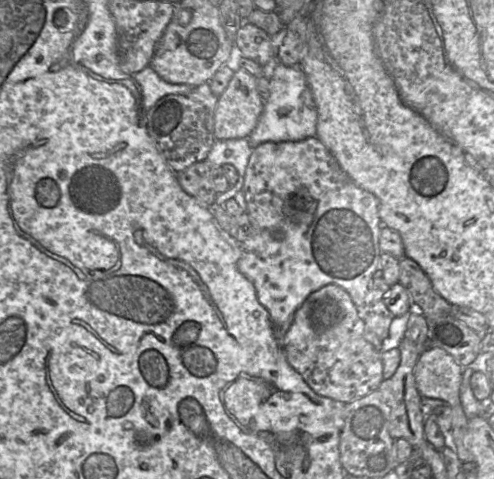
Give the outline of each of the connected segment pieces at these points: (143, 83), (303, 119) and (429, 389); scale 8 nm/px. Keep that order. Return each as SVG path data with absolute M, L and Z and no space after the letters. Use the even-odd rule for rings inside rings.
M150 66L133 75L141 92L143 106L149 110L158 100L170 94L188 94L194 88L164 81Z
M279 61L269 69L270 94L261 117L248 136L252 149L264 142L301 141L316 137L317 110L307 77L300 66L286 66Z
M427 348L414 368L416 388L421 397L440 399L450 406L461 405L460 386L464 368L445 350Z

